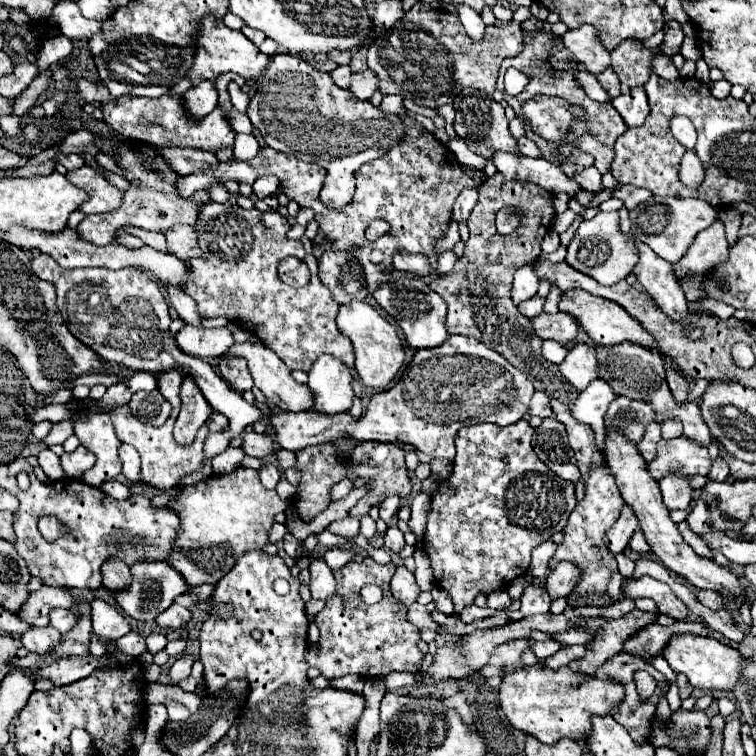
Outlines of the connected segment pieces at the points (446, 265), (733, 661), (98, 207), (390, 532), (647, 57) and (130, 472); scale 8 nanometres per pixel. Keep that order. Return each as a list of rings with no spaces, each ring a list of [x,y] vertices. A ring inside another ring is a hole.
[[[452,250],[446,252],[446,254],[440,254],[440,256],[438,256],[438,268],[436,268],[436,274],[438,274],[438,276],[446,276],[446,274],[450,274],[454,262],[456,262],[456,256],[454,256]]]
[[[676,634],[672,636],[664,650],[662,658],[670,664],[674,672],[686,674],[688,682],[694,688],[706,688],[706,690],[730,690],[734,686],[734,680],[738,680],[738,674],[742,672],[742,658],[736,648],[730,648],[716,638],[702,638],[694,634]]]
[[[82,166],[78,170],[70,170],[66,174],[70,178],[70,182],[74,182],[76,186],[82,186],[90,200],[84,202],[80,206],[80,210],[84,214],[100,214],[100,212],[112,212],[122,204],[124,198],[124,190],[118,190],[116,186],[112,186],[102,174],[98,174],[94,168],[90,166]]]
[[[390,526],[384,534],[384,548],[386,550],[392,550],[392,552],[400,552],[404,548],[404,534],[396,528],[396,526]]]
[[[640,40],[634,42],[622,42],[622,46],[616,46],[612,56],[612,70],[618,74],[618,80],[630,88],[644,86],[646,78],[650,76],[650,62],[656,54],[662,50],[648,50],[642,46]]]
[[[124,444],[124,476],[138,484],[140,480],[140,464],[136,464],[136,450],[130,444]]]

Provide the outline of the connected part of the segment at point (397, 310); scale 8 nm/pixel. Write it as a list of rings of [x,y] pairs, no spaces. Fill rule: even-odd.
[[[394,278],[394,280],[382,282],[382,284],[378,284],[374,298],[390,316],[394,316],[398,326],[404,330],[408,344],[414,350],[440,346],[448,338],[446,324],[444,324],[446,322],[446,304],[422,280],[418,280],[418,278]]]

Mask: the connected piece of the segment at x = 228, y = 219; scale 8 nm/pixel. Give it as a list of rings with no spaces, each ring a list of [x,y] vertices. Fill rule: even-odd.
[[[210,200],[210,202],[202,204],[198,222],[194,226],[194,230],[198,234],[198,248],[202,250],[202,256],[184,262],[188,268],[188,280],[182,284],[182,290],[194,298],[194,302],[198,304],[198,314],[202,318],[226,316],[230,322],[248,330],[264,346],[274,350],[274,354],[278,354],[278,358],[290,370],[308,372],[320,354],[332,354],[332,356],[340,358],[348,368],[354,368],[352,344],[346,336],[340,334],[340,330],[336,326],[338,304],[334,302],[330,290],[326,290],[326,286],[322,286],[322,282],[318,278],[316,258],[304,250],[300,240],[286,238],[288,228],[290,228],[288,220],[284,216],[280,216],[278,212],[262,214],[256,208],[244,210],[240,206],[234,206],[232,202],[218,204],[218,202]],[[286,256],[296,256],[308,264],[312,278],[304,288],[292,288],[278,278],[278,272],[276,272],[278,262]]]

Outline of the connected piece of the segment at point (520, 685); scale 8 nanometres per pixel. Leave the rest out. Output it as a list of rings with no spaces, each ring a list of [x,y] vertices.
[[[522,666],[502,676],[498,696],[500,708],[516,730],[532,734],[544,744],[554,744],[564,736],[580,742],[590,732],[590,718],[594,714],[610,714],[618,700],[622,700],[624,688],[618,682],[606,682],[594,676],[578,678],[578,674],[570,674],[570,668],[558,668],[554,672],[548,666]]]

